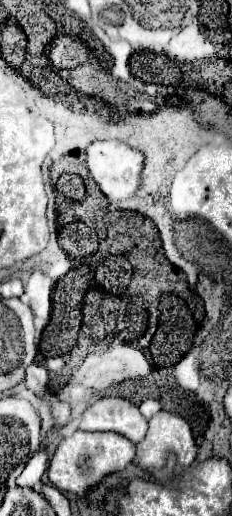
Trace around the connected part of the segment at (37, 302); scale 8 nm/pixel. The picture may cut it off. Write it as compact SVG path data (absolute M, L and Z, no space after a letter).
M34 271L26 283L28 305L36 317L36 329L42 331L52 315L52 291L56 281L48 277L44 271Z

